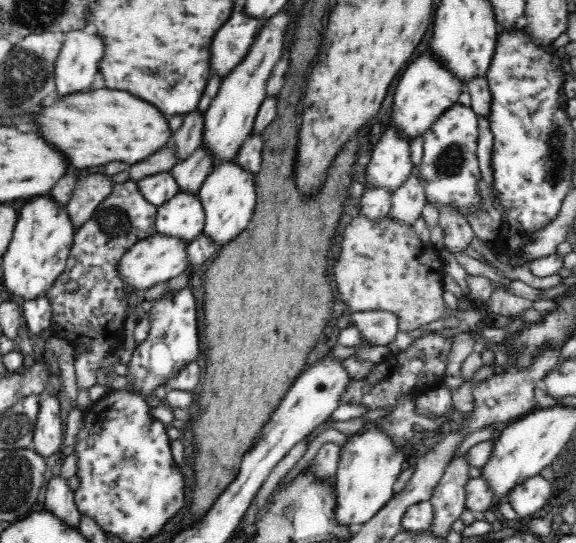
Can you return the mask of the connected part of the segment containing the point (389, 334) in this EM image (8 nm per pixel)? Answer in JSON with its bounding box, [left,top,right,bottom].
[349,312,398,346]

